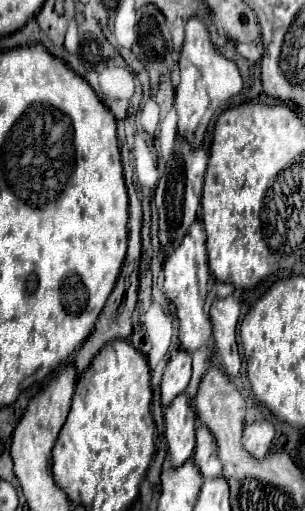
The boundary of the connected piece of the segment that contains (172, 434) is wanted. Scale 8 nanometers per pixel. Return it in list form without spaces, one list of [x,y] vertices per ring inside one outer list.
[[[186,394],[176,396],[172,404],[164,410],[164,422],[166,422],[166,440],[168,440],[168,452],[172,466],[184,464],[194,454],[196,444],[196,410],[190,404]]]

